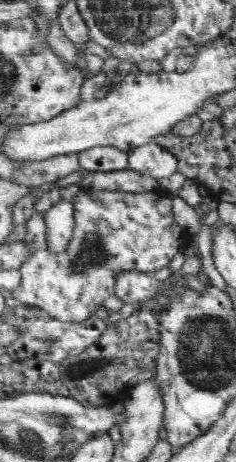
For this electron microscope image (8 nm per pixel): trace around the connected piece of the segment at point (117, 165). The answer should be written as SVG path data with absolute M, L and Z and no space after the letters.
M97 146L77 153L79 166L86 171L121 171L128 168L129 153L111 146Z

